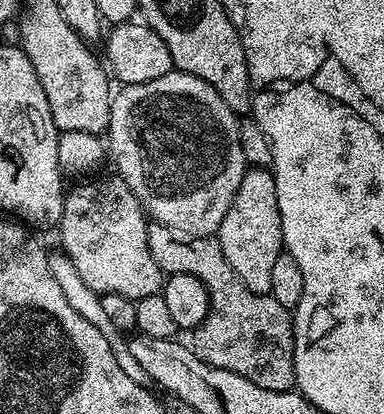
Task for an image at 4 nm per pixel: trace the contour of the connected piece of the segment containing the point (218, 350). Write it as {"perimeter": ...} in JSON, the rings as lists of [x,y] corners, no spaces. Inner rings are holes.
{"perimeter":[[[149,221],[148,243],[150,256],[154,256],[154,264],[158,264],[161,272],[165,275],[198,276],[198,280],[206,284],[206,292],[210,292],[210,312],[206,312],[206,320],[202,320],[202,324],[196,327],[191,335],[193,338],[190,339],[190,345],[198,357],[214,368],[222,368],[226,372],[246,376],[246,380],[250,380],[250,384],[258,384],[258,388],[266,388],[274,392],[291,391],[296,386],[293,315],[286,308],[282,308],[282,304],[278,304],[278,300],[274,300],[271,294],[250,292],[250,288],[242,284],[238,272],[230,268],[230,260],[226,260],[226,255],[222,253],[219,237],[190,236],[186,232],[178,232],[178,228]]]}

